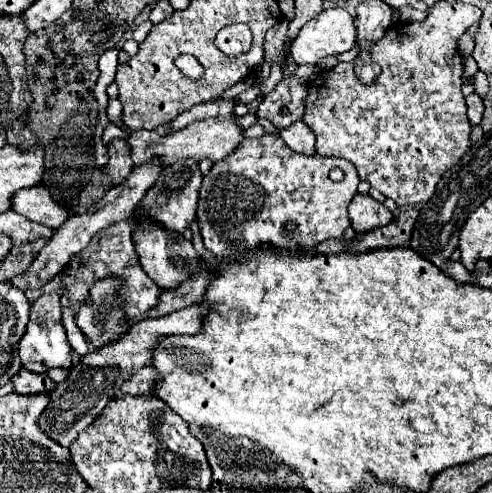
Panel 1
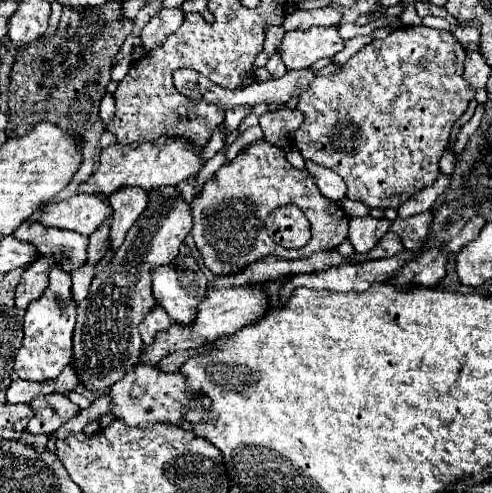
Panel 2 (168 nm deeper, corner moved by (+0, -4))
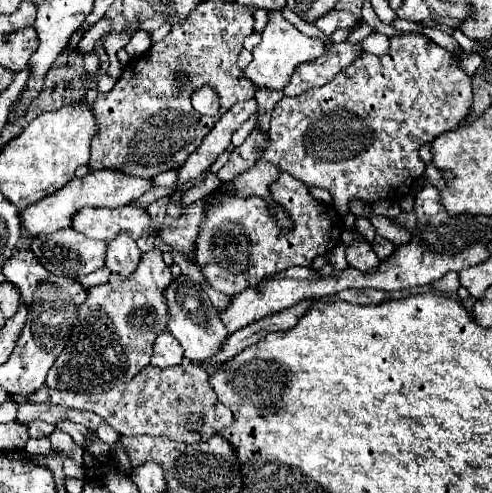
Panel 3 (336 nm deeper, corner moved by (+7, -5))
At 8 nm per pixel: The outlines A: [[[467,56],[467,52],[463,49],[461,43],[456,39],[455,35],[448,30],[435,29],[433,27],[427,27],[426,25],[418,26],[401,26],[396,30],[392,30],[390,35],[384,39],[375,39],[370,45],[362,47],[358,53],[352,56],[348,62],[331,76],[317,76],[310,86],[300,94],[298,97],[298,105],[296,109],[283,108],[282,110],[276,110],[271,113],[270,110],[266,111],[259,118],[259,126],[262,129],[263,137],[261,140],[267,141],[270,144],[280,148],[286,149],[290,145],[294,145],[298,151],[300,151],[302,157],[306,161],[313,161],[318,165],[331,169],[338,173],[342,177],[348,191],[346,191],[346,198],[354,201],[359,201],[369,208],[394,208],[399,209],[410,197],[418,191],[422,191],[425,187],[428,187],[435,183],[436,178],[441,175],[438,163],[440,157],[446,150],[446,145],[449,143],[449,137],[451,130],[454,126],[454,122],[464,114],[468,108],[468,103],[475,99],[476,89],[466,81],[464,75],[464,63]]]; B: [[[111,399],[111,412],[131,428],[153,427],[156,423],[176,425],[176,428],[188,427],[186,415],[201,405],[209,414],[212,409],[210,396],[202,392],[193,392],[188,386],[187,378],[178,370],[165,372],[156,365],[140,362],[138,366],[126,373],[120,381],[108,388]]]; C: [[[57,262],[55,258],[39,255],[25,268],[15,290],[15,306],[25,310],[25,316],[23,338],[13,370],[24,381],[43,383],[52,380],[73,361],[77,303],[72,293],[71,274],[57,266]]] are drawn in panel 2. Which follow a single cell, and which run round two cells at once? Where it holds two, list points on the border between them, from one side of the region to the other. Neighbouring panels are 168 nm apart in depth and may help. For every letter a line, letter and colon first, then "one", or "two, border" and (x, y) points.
A: two, border (296, 109), (302, 114), (303, 120), (293, 133), (292, 143)
B: one
C: two, border (56, 266), (54, 265), (47, 272), (48, 282), (45, 289), (24, 309)

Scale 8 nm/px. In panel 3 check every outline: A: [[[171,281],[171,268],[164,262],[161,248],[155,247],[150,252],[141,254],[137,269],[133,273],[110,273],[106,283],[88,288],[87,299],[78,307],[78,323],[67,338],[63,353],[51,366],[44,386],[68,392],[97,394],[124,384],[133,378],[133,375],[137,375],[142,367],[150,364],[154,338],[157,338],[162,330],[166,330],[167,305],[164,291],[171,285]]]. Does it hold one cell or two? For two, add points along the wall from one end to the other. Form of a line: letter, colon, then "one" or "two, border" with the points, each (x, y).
A: one

